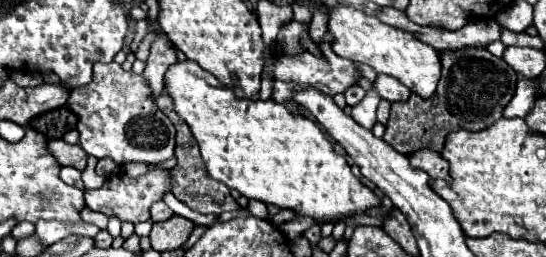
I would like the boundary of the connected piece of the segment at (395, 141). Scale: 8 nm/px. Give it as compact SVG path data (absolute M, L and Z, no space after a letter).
M460 49L442 51L442 79L436 93L430 99L418 99L410 95L406 103L392 103L390 119L386 123L384 141L398 153L412 155L420 149L442 151L448 133L466 129L482 131L502 117L502 109L510 103L516 87L516 71L504 61L488 53L486 49Z

